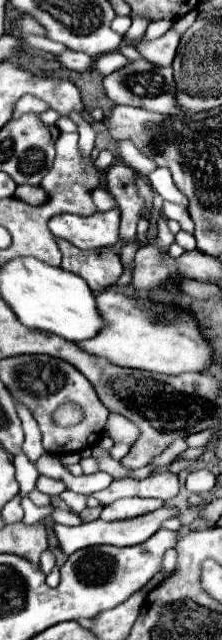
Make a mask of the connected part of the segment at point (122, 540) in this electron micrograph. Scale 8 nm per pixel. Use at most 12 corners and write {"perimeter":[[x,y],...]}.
{"perimeter":[[171,508],[147,516],[81,526],[55,524],[61,550],[110,544],[133,546],[151,538]]}

